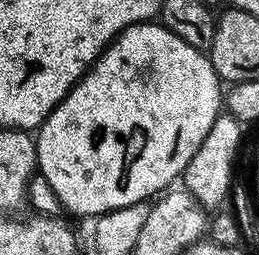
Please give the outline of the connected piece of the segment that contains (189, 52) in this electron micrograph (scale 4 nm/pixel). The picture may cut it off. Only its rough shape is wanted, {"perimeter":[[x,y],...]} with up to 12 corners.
{"perimeter":[[128,26],[48,113],[38,173],[99,216],[183,175],[222,113],[205,51]]}

